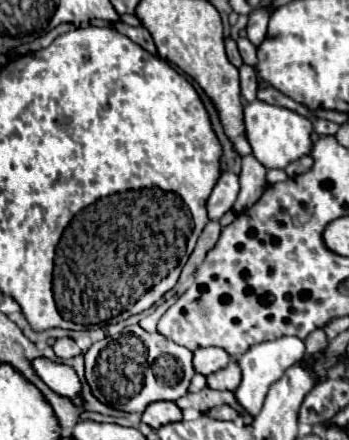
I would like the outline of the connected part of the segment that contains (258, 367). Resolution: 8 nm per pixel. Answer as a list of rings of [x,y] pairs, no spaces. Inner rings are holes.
[[[281,336],[281,338],[277,338],[277,340],[259,342],[259,344],[251,346],[251,348],[237,360],[239,368],[243,370],[243,380],[241,380],[239,388],[235,390],[237,402],[239,402],[245,410],[249,410],[251,414],[257,414],[257,412],[261,410],[261,406],[263,406],[263,400],[265,400],[265,396],[267,396],[269,386],[271,386],[277,378],[281,378],[281,374],[283,374],[291,364],[299,362],[303,356],[305,356],[305,344],[303,344],[303,340],[297,338],[297,336]]]

